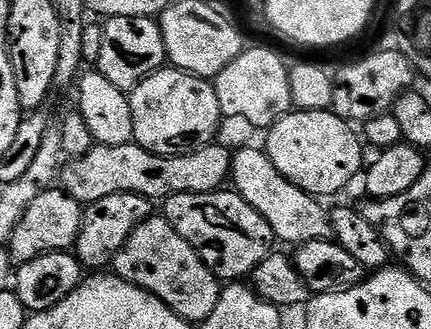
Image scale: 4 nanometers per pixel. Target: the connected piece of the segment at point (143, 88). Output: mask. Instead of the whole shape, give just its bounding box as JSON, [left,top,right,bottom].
[129,65,224,155]

